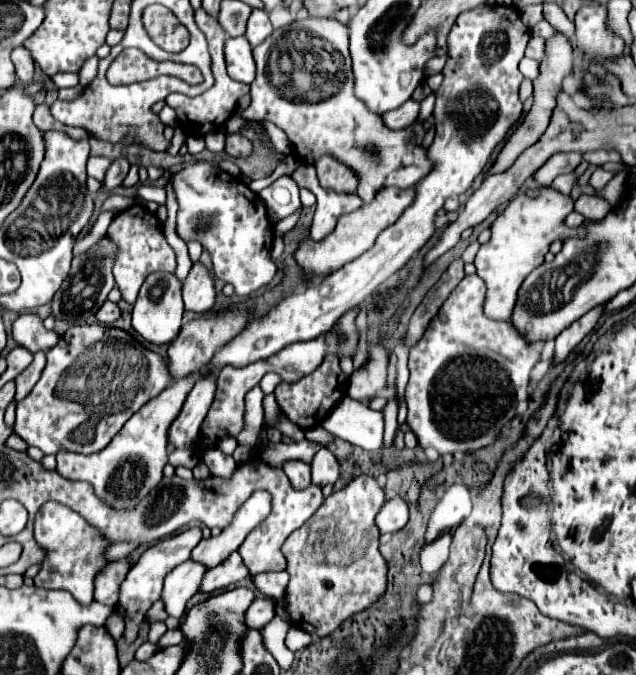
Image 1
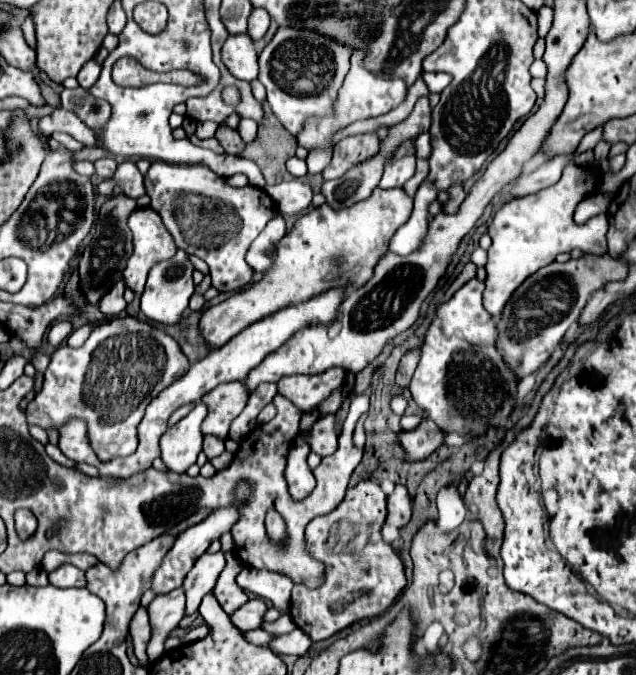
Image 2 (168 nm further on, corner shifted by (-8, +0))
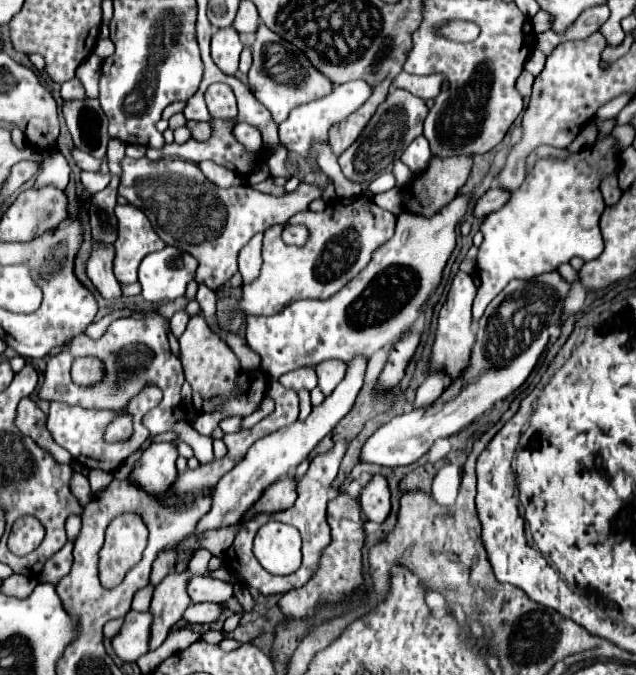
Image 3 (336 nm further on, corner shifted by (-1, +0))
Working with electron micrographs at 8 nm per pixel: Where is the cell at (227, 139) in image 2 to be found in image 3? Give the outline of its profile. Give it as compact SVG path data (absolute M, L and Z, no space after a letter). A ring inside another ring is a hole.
M187 122L187 128L191 128L193 138L197 138L201 142L209 140L211 134L213 134L213 128L211 128L209 122Z

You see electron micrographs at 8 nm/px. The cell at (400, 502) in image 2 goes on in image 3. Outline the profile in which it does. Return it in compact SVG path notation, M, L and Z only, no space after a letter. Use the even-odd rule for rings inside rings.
M379 474L371 478L371 482L361 490L359 496L363 516L371 522L385 522L391 512L391 492L387 486L387 480Z

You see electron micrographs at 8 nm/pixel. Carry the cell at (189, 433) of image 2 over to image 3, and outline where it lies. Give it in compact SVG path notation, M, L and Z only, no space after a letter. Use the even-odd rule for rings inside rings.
M153 442L137 462L131 478L149 494L165 492L177 476L175 460L179 458L177 446L171 442Z

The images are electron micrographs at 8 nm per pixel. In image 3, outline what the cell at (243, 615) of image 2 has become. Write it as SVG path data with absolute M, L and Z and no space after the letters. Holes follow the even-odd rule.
M191 604L185 612L187 622L197 622L197 624L211 624L217 622L225 612L223 604Z

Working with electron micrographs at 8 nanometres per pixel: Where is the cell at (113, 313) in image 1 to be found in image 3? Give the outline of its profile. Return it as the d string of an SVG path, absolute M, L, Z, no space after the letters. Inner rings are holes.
M95 244L95 248L97 250L93 250L87 262L89 280L105 300L121 298L121 284L113 276L113 248L107 248L105 244Z

